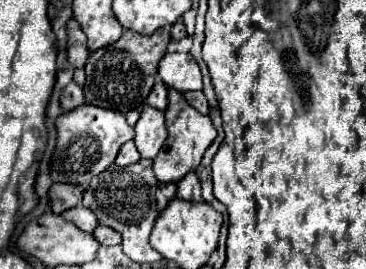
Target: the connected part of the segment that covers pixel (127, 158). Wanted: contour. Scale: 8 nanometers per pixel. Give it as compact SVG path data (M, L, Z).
M129 140L129 142L125 142L125 144L121 146L115 164L117 164L117 166L129 166L129 164L133 164L133 162L139 162L139 158L141 158L141 156L139 156L139 152L137 152L137 148L135 148L135 142Z

